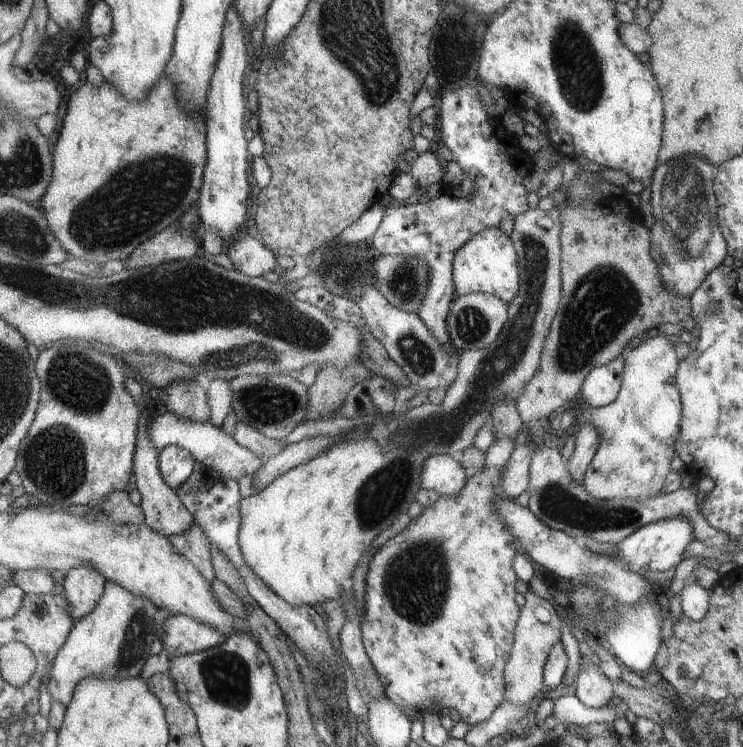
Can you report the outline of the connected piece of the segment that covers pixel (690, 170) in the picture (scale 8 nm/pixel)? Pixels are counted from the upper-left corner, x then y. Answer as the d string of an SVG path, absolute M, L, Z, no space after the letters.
M681 156L675 160L667 160L665 164L657 166L657 172L653 172L651 180L651 206L653 206L653 216L655 224L651 230L651 256L659 264L661 278L665 286L669 286L675 294L691 298L691 294L701 286L701 282L723 262L727 256L727 240L721 236L721 226L719 226L719 204L717 196L713 192L713 182L715 182L715 172L717 166L709 162L709 158L701 156Z

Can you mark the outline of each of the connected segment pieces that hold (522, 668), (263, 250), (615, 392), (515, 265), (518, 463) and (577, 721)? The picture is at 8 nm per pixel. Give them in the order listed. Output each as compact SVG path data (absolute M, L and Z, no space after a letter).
M533 592L523 594L521 600L521 618L517 620L517 640L513 644L513 652L507 664L507 702L513 702L517 706L529 704L533 698L541 696L545 690L545 680L543 680L543 668L547 664L549 652L553 646L561 642L563 636L563 626L559 620L559 612L555 612L555 604L539 598Z
M241 232L237 238L225 244L225 248L229 248L227 256L235 268L251 278L261 278L265 272L277 266L277 254L263 240L249 236L249 232Z
M625 354L613 358L601 368L593 368L583 382L581 396L589 408L605 408L617 400L625 378Z
M489 228L479 232L465 248L457 254L455 260L455 276L457 276L457 296L467 294L491 294L499 296L503 302L511 304L519 294L519 258L513 244L513 238L507 236L501 228Z
M519 446L513 450L513 456L509 458L507 466L503 468L501 484L505 488L507 498L517 498L523 494L529 486L529 462L531 462L531 450L527 446Z
M563 696L563 698L555 698L553 700L553 712L551 716L563 724L563 726L579 726L583 728L585 724L593 724L593 722L603 722L607 726L613 724L613 708L615 706L607 706L607 708L587 708L585 704L579 702L579 698L573 696Z

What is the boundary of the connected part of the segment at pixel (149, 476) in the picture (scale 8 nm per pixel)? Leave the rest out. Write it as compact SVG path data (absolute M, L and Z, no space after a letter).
M143 426L139 432L139 444L137 444L137 456L135 456L135 482L139 492L143 494L143 512L145 512L145 522L155 530L161 532L163 536L171 538L177 534L187 534L191 532L193 526L197 526L197 520L193 516L193 512L187 508L187 504L183 504L179 492L169 486L169 482L165 480L163 472L161 472L161 460L159 460L161 452L157 450L157 446L151 442L151 438L145 434Z

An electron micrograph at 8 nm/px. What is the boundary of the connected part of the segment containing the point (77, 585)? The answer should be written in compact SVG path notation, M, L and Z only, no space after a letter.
M79 566L67 572L63 580L63 592L71 602L75 622L95 610L99 600L107 592L107 578L93 566Z

